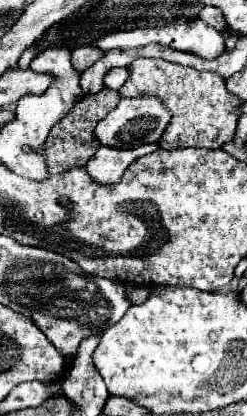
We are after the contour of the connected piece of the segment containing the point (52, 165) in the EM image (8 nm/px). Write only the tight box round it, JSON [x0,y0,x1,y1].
[41,88,121,176]

